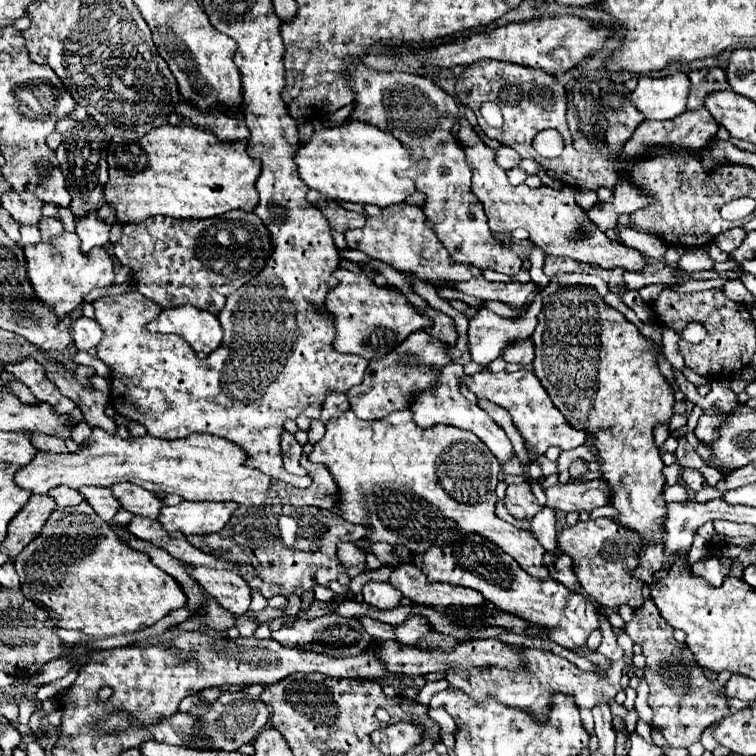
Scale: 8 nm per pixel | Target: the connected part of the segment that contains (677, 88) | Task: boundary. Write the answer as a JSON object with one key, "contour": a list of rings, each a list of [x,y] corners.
{"contour":[[[679,72],[667,78],[651,78],[651,76],[641,76],[637,82],[637,88],[631,92],[631,102],[635,104],[635,108],[645,116],[645,118],[653,118],[653,120],[669,120],[679,116],[685,110],[687,104],[687,96],[689,96],[689,78],[687,74]]]}

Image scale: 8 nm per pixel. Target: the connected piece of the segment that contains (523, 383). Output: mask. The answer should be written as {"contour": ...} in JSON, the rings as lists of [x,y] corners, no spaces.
{"contour":[[[483,370],[473,376],[461,376],[461,386],[467,386],[477,398],[485,398],[501,408],[505,408],[511,414],[513,426],[519,430],[519,434],[525,440],[525,450],[543,456],[549,446],[559,446],[561,450],[571,450],[581,446],[587,440],[587,434],[581,430],[575,430],[567,424],[563,414],[553,406],[551,398],[547,396],[545,388],[537,380],[533,372],[519,370],[519,372],[489,372]]]}

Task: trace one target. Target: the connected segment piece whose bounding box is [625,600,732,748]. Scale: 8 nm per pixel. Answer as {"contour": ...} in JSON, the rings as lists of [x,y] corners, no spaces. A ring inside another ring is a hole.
{"contour":[[[645,600],[645,604],[639,610],[635,610],[633,620],[625,626],[625,632],[635,644],[641,644],[642,654],[646,658],[644,676],[651,690],[651,724],[663,734],[669,746],[689,748],[693,742],[699,742],[705,728],[729,714],[727,700],[717,692],[721,690],[721,686],[727,684],[732,674],[728,671],[721,672],[715,682],[709,682],[703,676],[703,668],[695,662],[693,652],[673,638],[673,628],[669,628],[669,624],[661,618],[653,600]],[[695,690],[701,690],[703,696],[697,698],[695,694],[691,694]]]}

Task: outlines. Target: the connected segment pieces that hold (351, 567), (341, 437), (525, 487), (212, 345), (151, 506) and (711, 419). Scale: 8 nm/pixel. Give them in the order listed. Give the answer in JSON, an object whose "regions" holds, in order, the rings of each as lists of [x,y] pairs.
{"regions":[[[[353,542],[337,544],[337,556],[339,556],[339,562],[345,566],[345,574],[349,578],[355,578],[363,572],[367,554],[361,548],[357,548]]],[[[347,410],[341,418],[327,422],[325,436],[315,444],[309,454],[311,462],[327,466],[337,484],[337,516],[351,524],[363,524],[367,528],[365,540],[387,542],[393,548],[403,546],[413,554],[425,552],[431,546],[443,546],[453,540],[453,532],[483,534],[497,544],[503,552],[513,556],[531,576],[547,578],[549,568],[543,566],[545,548],[535,540],[529,530],[515,528],[495,516],[495,486],[499,482],[499,462],[491,450],[469,430],[451,426],[433,426],[429,430],[417,428],[411,418],[411,410],[399,410],[383,420],[361,420],[355,412]]],[[[521,482],[521,484],[511,484],[511,486],[507,486],[505,506],[507,506],[509,514],[511,514],[515,520],[533,518],[533,516],[541,510],[537,498],[531,494],[529,482]]],[[[177,306],[161,310],[161,314],[145,326],[149,332],[161,332],[161,334],[177,334],[181,336],[195,352],[203,350],[211,354],[219,348],[223,330],[211,312],[201,312],[193,306]]],[[[115,484],[115,486],[111,486],[111,490],[113,490],[113,496],[119,500],[119,504],[125,510],[129,510],[131,514],[157,520],[163,504],[159,498],[155,498],[155,494],[143,490],[135,484]]],[[[703,414],[699,418],[699,424],[695,428],[695,436],[705,442],[705,444],[711,444],[713,440],[719,438],[719,426],[727,420],[727,414],[723,416],[709,416],[709,414]]]]}

